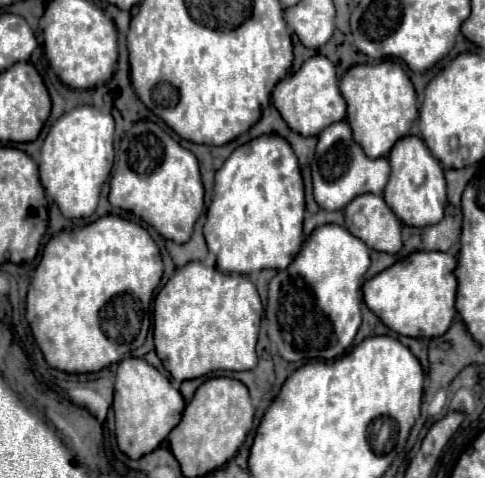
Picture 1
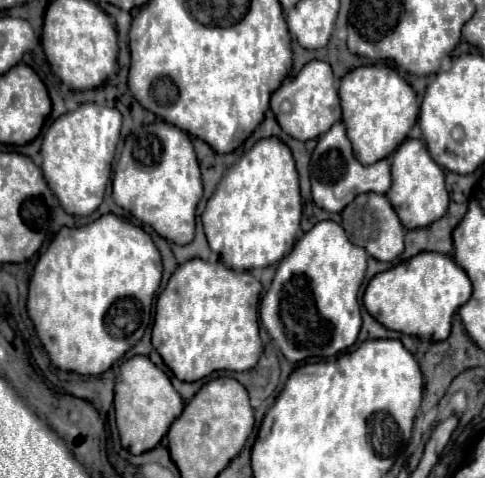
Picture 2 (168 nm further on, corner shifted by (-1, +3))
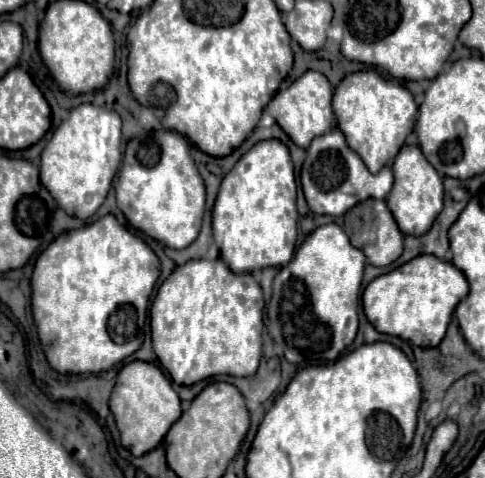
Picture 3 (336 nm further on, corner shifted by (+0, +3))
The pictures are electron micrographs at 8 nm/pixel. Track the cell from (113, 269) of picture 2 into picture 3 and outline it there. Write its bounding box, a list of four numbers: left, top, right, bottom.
[32,214,160,374]

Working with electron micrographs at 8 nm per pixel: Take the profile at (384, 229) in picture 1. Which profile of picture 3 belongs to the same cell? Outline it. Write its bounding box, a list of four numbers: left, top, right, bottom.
[344,200,404,266]

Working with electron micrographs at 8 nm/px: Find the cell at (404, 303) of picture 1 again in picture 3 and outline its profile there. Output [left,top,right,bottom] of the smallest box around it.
[362,254,466,348]

